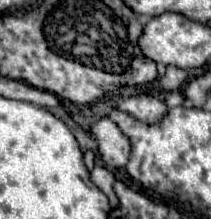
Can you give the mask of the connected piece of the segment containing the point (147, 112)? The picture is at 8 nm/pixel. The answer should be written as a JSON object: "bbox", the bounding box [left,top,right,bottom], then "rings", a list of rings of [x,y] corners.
{"bbox":[117,95,167,123],"rings":[[[137,95],[137,97],[129,97],[129,99],[121,99],[121,101],[117,101],[117,107],[121,111],[137,117],[143,123],[157,123],[167,113],[165,103],[151,95]]]}

